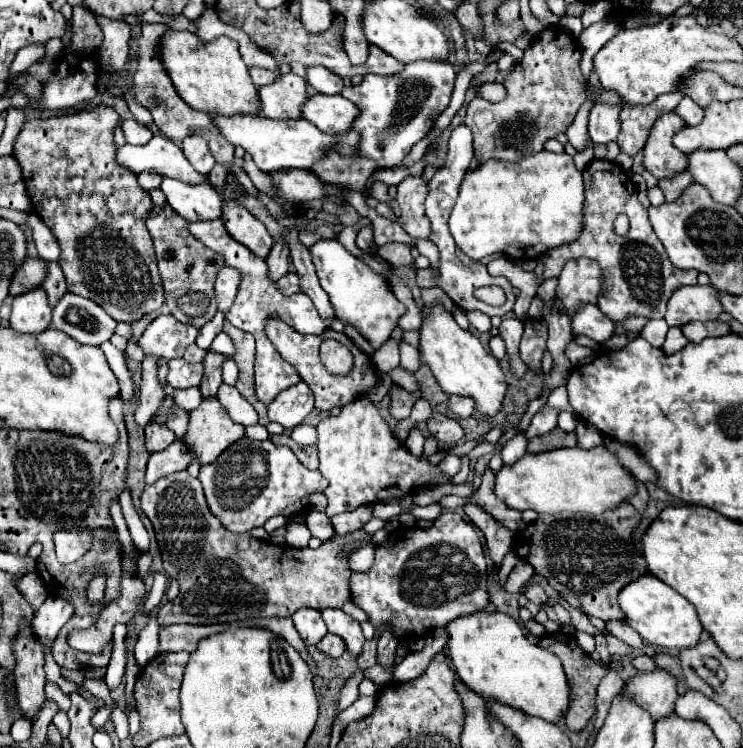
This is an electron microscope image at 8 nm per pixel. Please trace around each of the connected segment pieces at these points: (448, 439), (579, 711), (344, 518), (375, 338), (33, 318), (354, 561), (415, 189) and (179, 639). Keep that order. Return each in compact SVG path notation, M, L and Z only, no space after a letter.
M433 413L433 417L427 421L427 427L429 427L429 431L431 431L431 435L437 439L437 441L441 441L443 445L449 445L449 447L453 447L453 445L457 445L461 439L463 439L463 429L461 429L461 425L457 423L457 421L453 421L453 419L447 419L445 415L441 415L441 413Z
M569 635L569 639L565 639L565 643L559 643L559 641L553 639L553 637L543 637L543 639L539 641L539 645L545 647L545 649L549 649L549 651L553 651L553 653L561 659L563 669L565 669L565 673L567 673L567 681L569 681L569 685L571 685L571 705L569 705L569 711L567 711L567 715L565 715L567 729L569 729L569 731L581 731L581 729L585 729L587 723L589 723L589 719L591 719L593 713L595 713L597 685L599 685L599 681L603 679L603 675L607 673L607 669L601 667L601 663L593 661L593 659L577 645L577 641L575 641L573 635Z
M359 507L359 511L335 515L331 519L331 525L335 527L335 535L347 535L347 533L359 531L371 519L371 511L373 507Z
M337 239L317 241L309 247L309 253L313 257L319 283L331 299L335 317L343 325L353 325L371 343L373 349L379 349L391 337L399 317L405 313L405 305L395 299L387 279L375 273L363 259L351 255Z
M43 289L23 293L13 299L13 311L9 317L9 327L17 333L37 335L51 325L51 307Z
M365 545L365 547L357 549L357 551L353 551L347 557L351 571L367 571L367 567L371 567L371 563L373 563L373 553L375 553L373 545Z
M407 177L397 185L397 223L415 239L427 239L429 221L425 219L423 203L427 197L427 183L421 177Z
M171 625L161 627L159 631L159 651L173 653L173 651L187 651L193 653L201 639L207 639L215 633L225 631L227 625Z

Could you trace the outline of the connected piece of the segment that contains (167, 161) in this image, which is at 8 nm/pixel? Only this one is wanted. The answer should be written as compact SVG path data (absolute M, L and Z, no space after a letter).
M155 135L147 145L123 145L117 149L117 163L141 173L143 169L157 169L163 177L173 177L189 185L207 183L207 175L199 175L173 141Z

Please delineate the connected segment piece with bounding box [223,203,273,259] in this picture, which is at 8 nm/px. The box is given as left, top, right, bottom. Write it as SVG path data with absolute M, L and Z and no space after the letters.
M225 203L223 209L223 223L229 231L229 235L249 247L259 257L267 257L273 247L273 237L267 231L267 227L255 219L245 207L235 207L235 203Z

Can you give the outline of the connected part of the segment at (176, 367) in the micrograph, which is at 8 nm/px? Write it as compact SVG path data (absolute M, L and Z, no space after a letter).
M171 359L167 379L173 389L199 387L203 379L203 363L193 365L193 363L187 363L185 359Z

